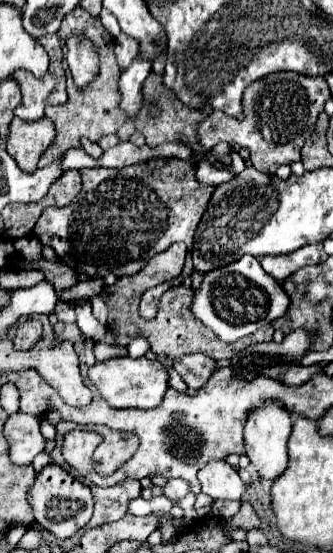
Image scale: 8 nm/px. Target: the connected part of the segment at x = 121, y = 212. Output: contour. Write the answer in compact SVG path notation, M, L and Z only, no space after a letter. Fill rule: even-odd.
M152 158L126 168L84 168L82 190L64 208L48 208L36 224L34 236L44 246L52 246L70 268L102 278L104 272L130 276L172 242L186 242L188 253L184 270L174 278L174 286L194 271L191 252L196 226L208 206L214 186L196 180L192 162L178 158ZM104 246L116 246L104 254Z

